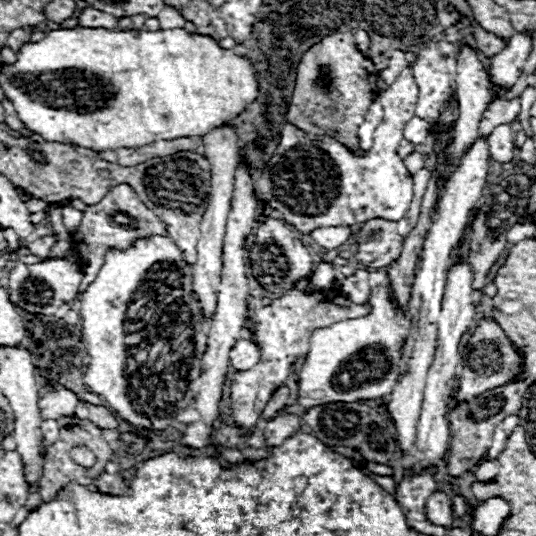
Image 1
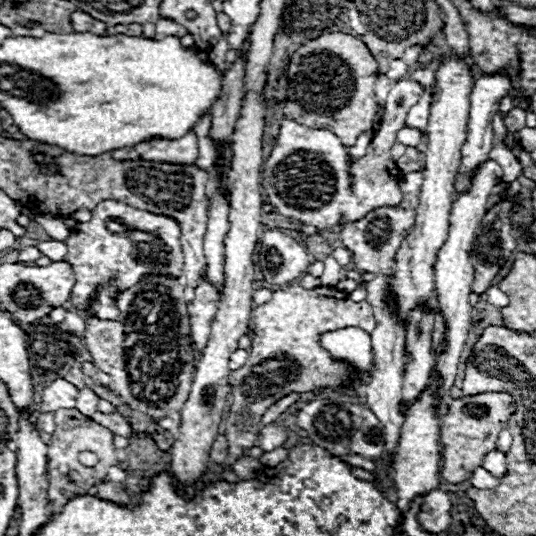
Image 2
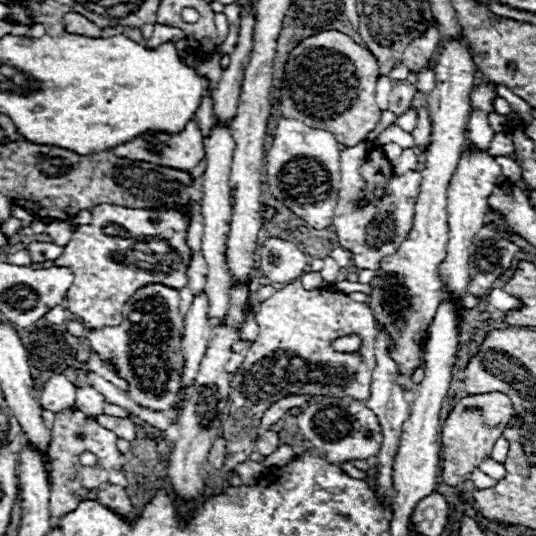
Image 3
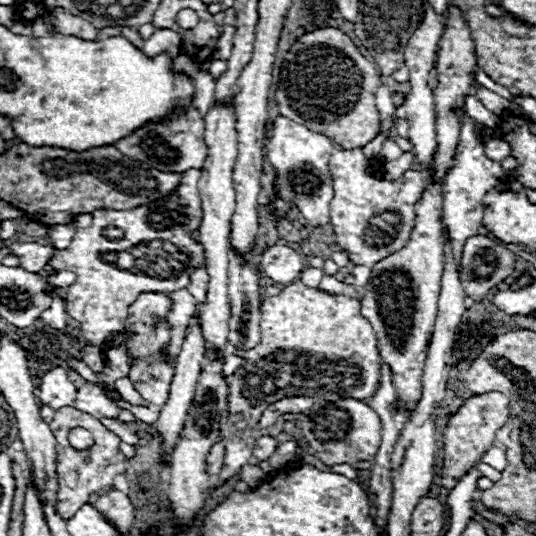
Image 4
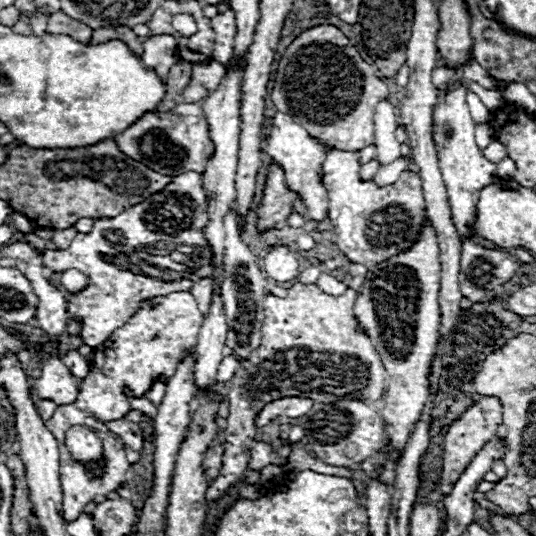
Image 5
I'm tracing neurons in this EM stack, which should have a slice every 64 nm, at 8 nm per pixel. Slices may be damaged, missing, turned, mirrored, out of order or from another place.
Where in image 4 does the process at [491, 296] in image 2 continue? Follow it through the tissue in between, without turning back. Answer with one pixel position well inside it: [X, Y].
[527, 301]

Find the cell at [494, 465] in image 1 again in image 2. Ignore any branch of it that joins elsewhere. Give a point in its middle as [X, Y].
[485, 481]

